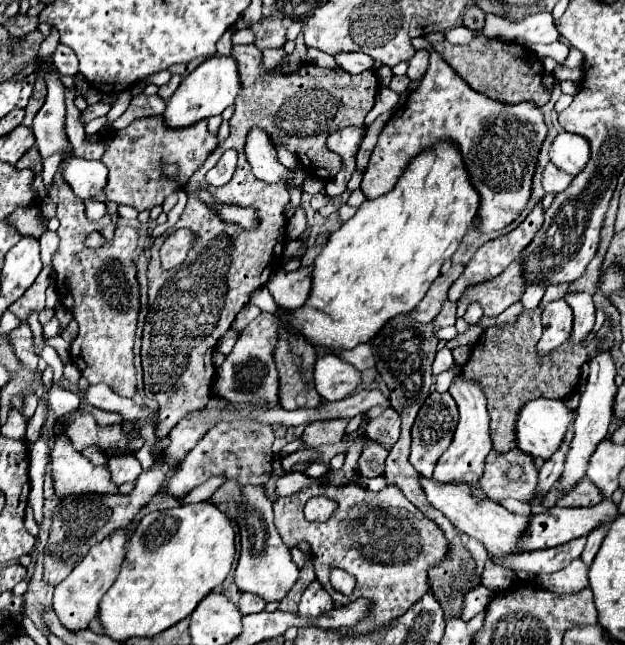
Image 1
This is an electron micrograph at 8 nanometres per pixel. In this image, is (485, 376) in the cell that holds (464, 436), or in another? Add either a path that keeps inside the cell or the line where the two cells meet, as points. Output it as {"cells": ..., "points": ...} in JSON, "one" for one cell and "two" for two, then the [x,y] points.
{"cells":"two","points":[[461,373],[467,379],[476,381],[485,394],[487,411],[490,415],[489,433],[492,441],[492,450]]}

